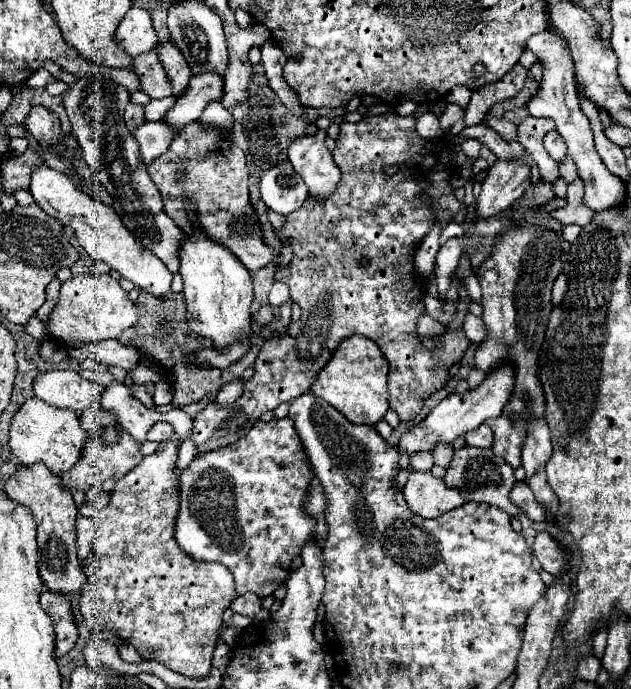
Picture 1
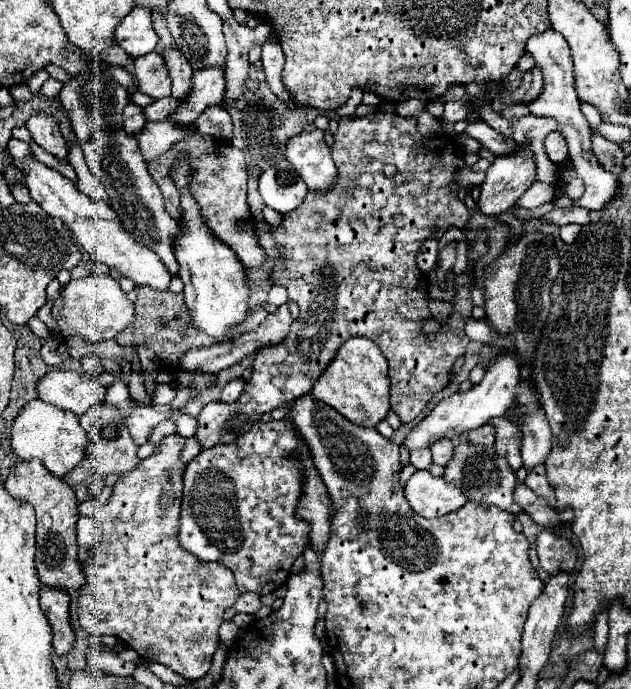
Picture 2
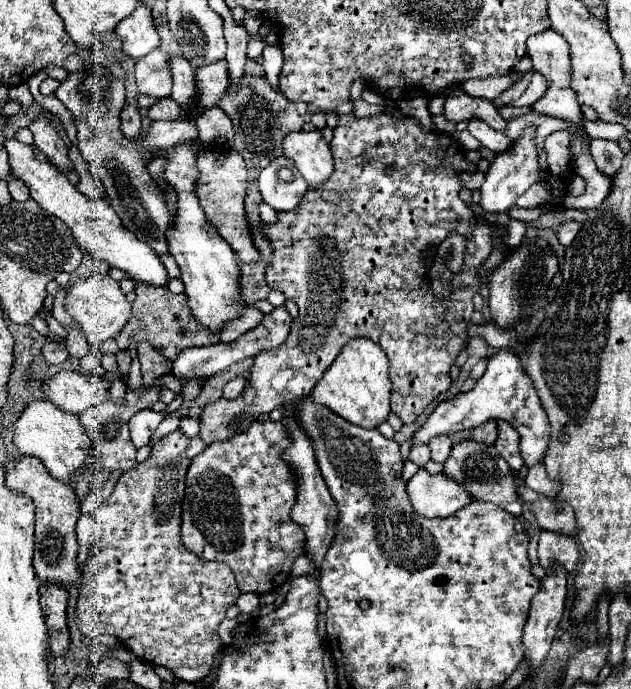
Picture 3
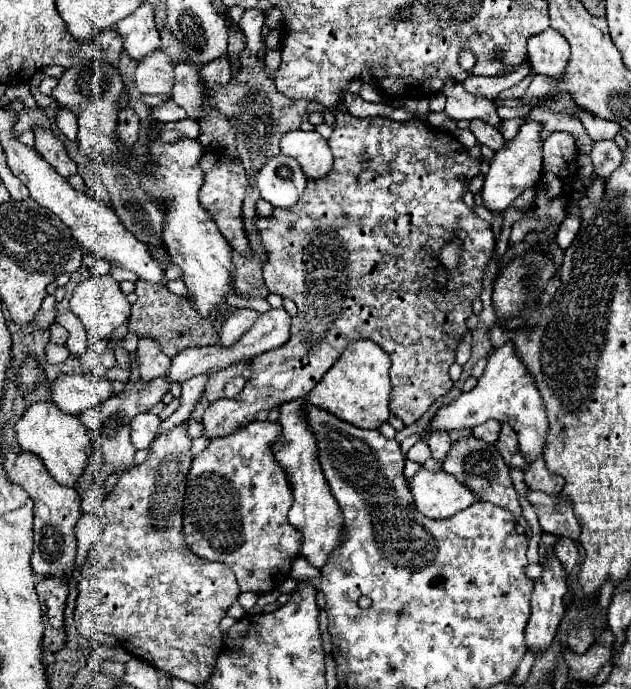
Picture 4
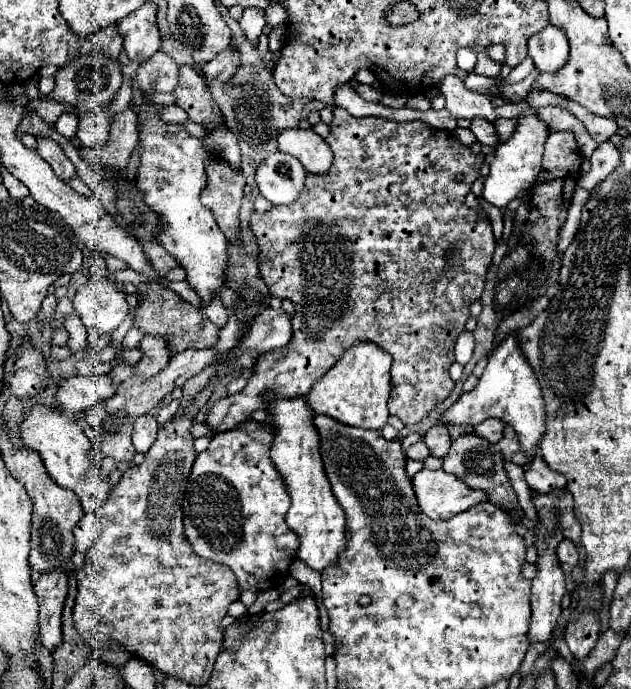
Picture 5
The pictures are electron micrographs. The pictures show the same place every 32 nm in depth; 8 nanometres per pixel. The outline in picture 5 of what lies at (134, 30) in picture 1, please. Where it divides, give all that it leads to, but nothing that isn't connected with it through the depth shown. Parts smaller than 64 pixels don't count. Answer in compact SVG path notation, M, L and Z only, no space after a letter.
M154 2L142 4L136 12L118 22L118 32L124 38L124 50L136 64L144 64L160 50L160 32L156 24L158 6Z

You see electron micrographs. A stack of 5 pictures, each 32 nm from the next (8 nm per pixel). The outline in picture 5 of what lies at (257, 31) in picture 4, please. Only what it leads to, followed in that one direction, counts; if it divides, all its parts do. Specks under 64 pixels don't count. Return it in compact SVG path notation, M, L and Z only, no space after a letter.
M244 8L244 14L240 18L240 26L246 32L246 38L252 44L258 44L258 36L262 34L266 20L264 20L264 10L260 8Z

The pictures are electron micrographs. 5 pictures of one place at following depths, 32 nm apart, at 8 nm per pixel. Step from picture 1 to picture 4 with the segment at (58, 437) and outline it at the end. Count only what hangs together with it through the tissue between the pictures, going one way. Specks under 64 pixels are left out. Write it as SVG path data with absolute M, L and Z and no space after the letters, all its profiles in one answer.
M36 402L28 408L28 412L16 424L16 434L18 434L20 448L40 456L50 476L54 476L58 484L74 490L80 488L78 482L84 470L88 468L88 458L92 450L90 450L90 438L86 434L86 428L78 420L78 416L62 412L52 402Z

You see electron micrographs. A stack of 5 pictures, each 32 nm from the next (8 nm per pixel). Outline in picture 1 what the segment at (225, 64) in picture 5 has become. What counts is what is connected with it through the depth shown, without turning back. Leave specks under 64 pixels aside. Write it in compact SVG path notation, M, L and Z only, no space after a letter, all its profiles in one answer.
M200 72L194 74L186 92L176 98L176 106L166 114L164 122L174 130L196 122L202 110L210 102L220 102L224 94L224 78L218 72Z

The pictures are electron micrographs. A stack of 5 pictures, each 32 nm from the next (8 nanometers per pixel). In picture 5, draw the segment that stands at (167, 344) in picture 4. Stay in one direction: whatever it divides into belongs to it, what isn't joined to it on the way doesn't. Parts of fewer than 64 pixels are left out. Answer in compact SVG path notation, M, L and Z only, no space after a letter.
M150 284L150 286L138 286L138 292L142 294L142 304L136 306L134 312L134 324L152 336L168 336L168 352L176 354L178 350L188 348L212 348L218 340L218 328L206 320L192 304L182 300L176 292L168 290L162 284Z

